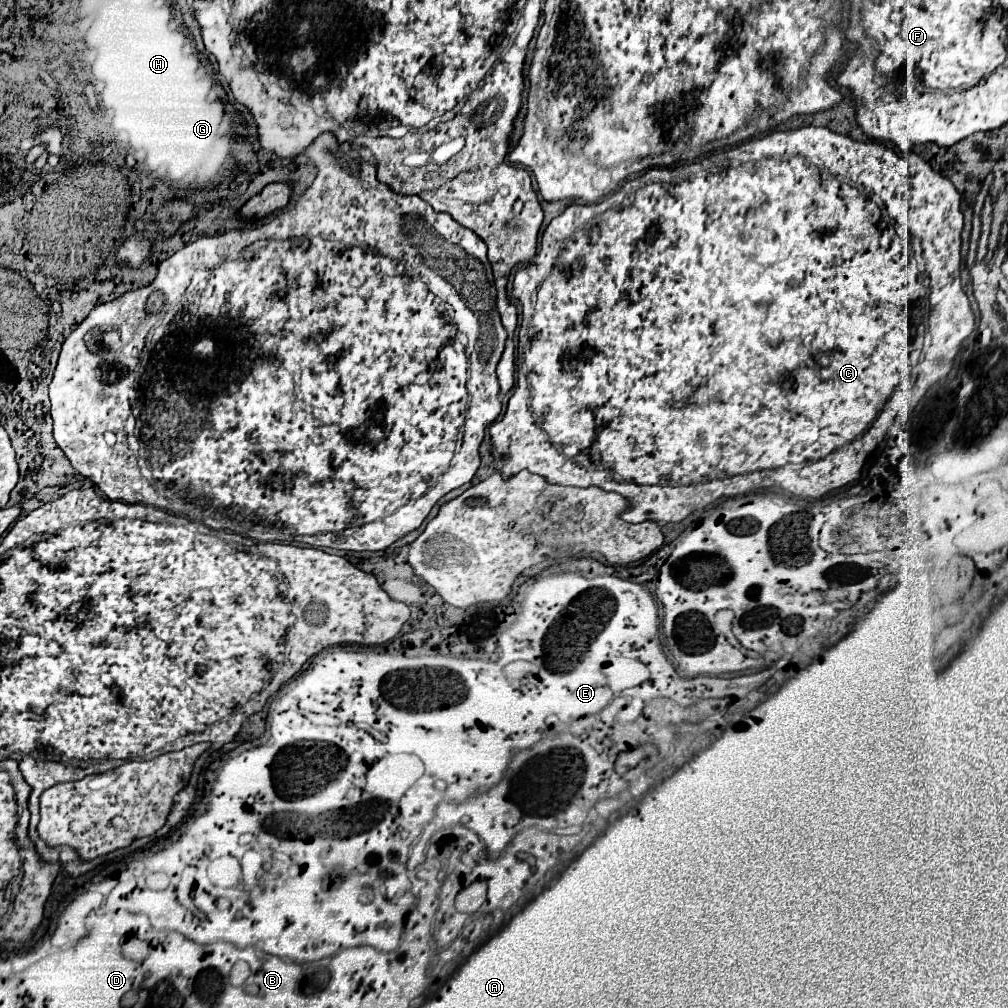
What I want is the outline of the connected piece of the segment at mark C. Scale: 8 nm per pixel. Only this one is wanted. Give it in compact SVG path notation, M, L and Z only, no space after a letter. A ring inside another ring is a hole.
M804 126L804 128L798 128L798 130L788 130L788 132L770 132L770 134L763 134L759 138L753 137L750 142L747 140L736 148L730 148L720 152L714 152L710 158L702 160L702 162L696 162L696 164L684 164L684 166L676 166L676 168L652 168L648 170L644 176L640 178L634 178L634 180L628 180L620 190L616 190L614 194L618 194L618 198L612 200L614 194L606 196L604 200L600 202L594 202L594 204L572 204L568 206L558 218L554 218L544 236L542 236L542 244L540 244L540 252L536 254L534 262L522 270L516 272L516 278L514 278L514 286L512 286L512 294L514 298L522 304L524 312L530 308L530 296L532 292L538 288L538 296L536 296L536 306L534 306L534 314L532 314L532 324L530 324L530 350L526 352L524 360L526 360L526 366L520 368L518 372L518 384L514 388L514 394L508 402L508 410L504 414L502 420L494 422L490 426L490 436L492 436L492 444L494 444L494 458L496 458L496 468L504 472L504 476L512 476L520 470L530 470L534 474L540 474L544 476L548 482L552 484L564 484L564 486L580 486L580 488L586 488L586 486L600 486L602 490L608 490L608 492L618 492L622 494L624 498L630 500L632 504L632 510L630 512L624 512L622 514L622 520L624 522L632 522L632 524L638 524L638 522L644 522L644 520L658 520L658 522L682 522L684 518L688 518L692 512L696 510L704 510L708 506L714 506L718 504L722 498L730 498L730 496L744 496L744 494L750 494L750 492L758 492L758 490L774 490L774 492L784 492L788 496L798 496L798 498L808 498L808 500L820 500L822 496L850 484L850 482L856 482L862 474L862 466L868 458L870 452L874 452L878 448L878 444L882 444L882 440L886 438L894 418L899 413L909 414L910 417L916 404L920 402L920 394L926 394L930 386L934 386L938 380L946 378L952 370L952 364L954 364L954 358L956 354L960 352L960 346L962 346L962 340L970 336L972 328L974 328L974 314L972 314L972 308L970 308L970 300L962 288L962 282L960 282L960 266L962 266L962 256L960 256L960 246L962 246L962 228L964 228L964 214L962 214L962 208L960 208L960 194L956 192L954 184L940 176L938 172L932 170L932 166L922 160L918 154L909 154L909 159L898 150L886 148L886 142L880 142L872 138L872 142L858 142L858 140L850 140L848 136L842 136L842 134L833 132L825 127L816 126ZM892 226L892 234L886 234L884 230ZM530 396L532 396L532 410L534 414L540 418L542 424L538 424L538 418L532 414L530 410ZM599 470L606 470L610 472L616 480L626 480L626 482L616 482L610 478L610 474L604 474ZM640 484L690 484L690 486L640 486Z

